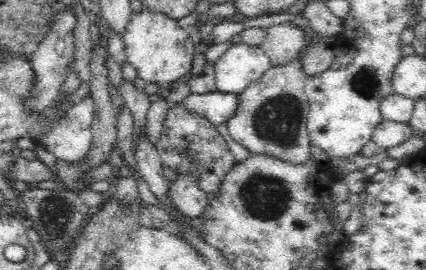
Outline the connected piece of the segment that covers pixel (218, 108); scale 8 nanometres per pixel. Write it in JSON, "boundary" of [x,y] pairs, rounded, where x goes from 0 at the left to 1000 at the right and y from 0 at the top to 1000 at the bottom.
{"boundary":[[[493,341],[486,348],[451,348],[432,370],[437,411],[446,411],[479,430],[507,470],[528,463],[535,441],[549,430],[559,393],[563,393],[563,363],[554,348]]]}

